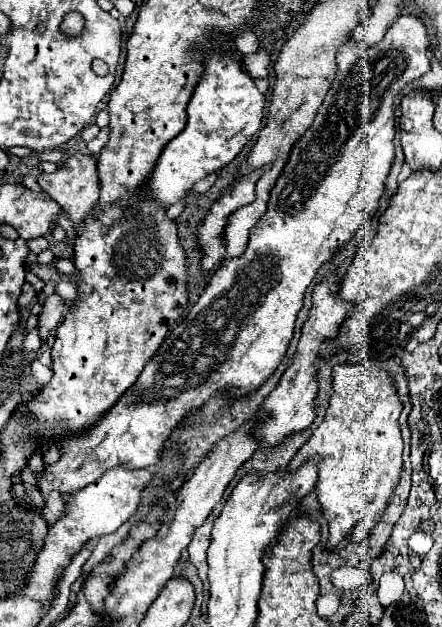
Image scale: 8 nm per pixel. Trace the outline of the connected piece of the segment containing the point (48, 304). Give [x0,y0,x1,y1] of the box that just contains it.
[38,294,64,344]

